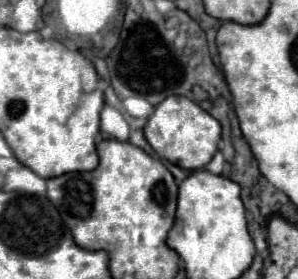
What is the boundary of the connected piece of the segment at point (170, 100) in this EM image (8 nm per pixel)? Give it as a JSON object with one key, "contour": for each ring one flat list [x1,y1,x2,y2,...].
{"contour":[[171,95,163,103,159,103,143,131,145,131,145,139,161,159,167,159,189,171,203,169,213,159,217,151,217,143,221,139,219,121,211,117,207,111,203,111,191,99,179,95]]}

